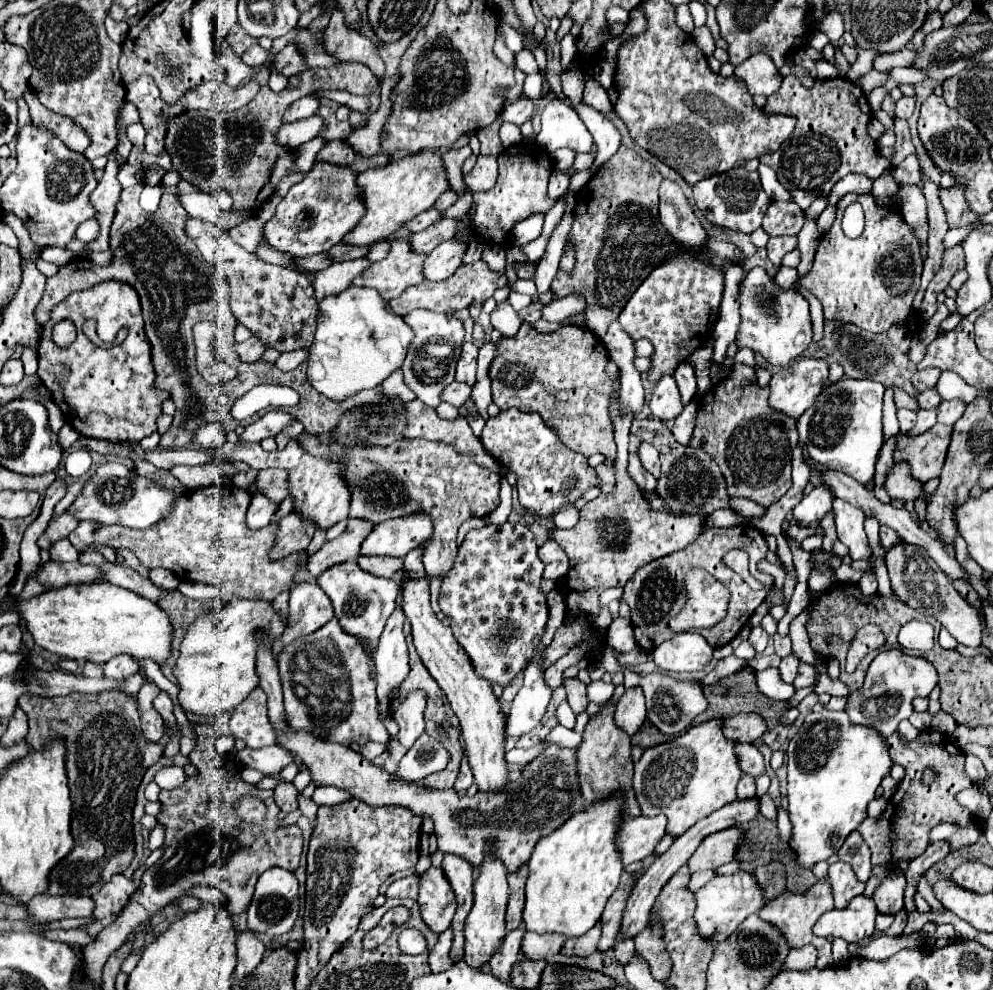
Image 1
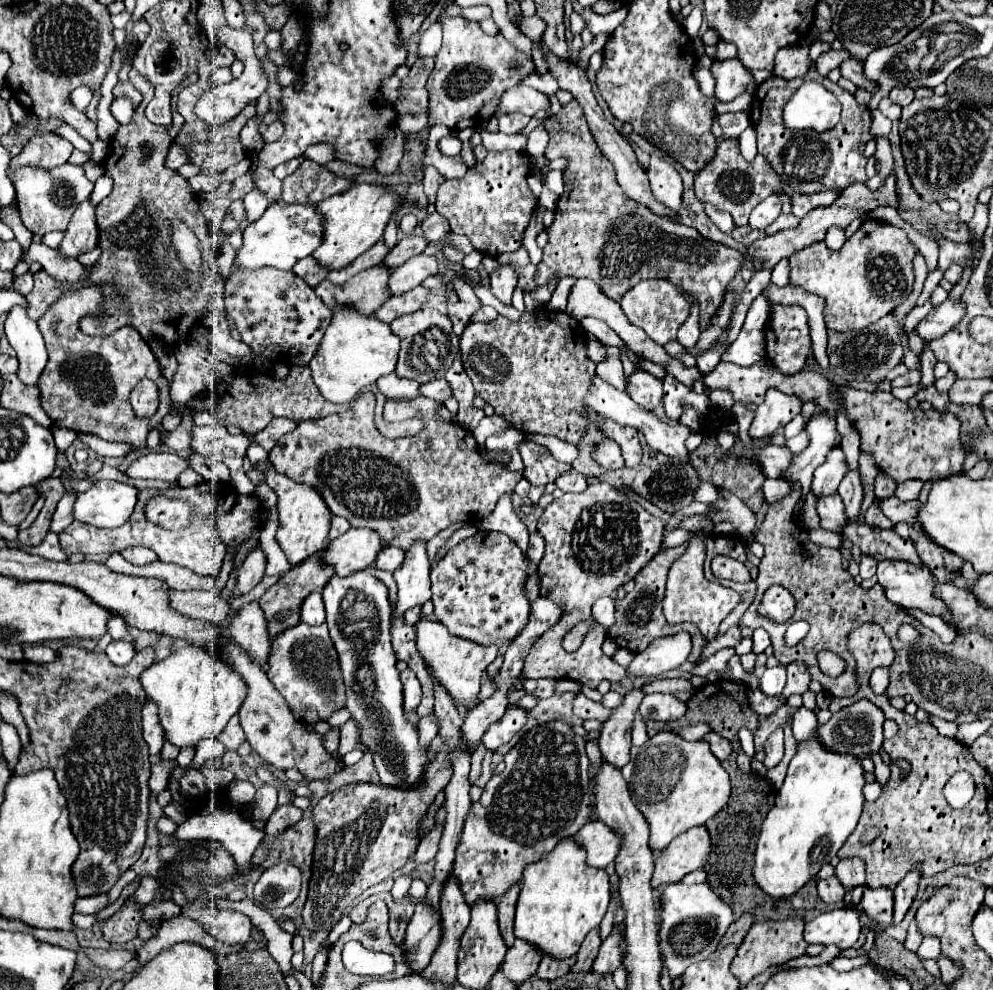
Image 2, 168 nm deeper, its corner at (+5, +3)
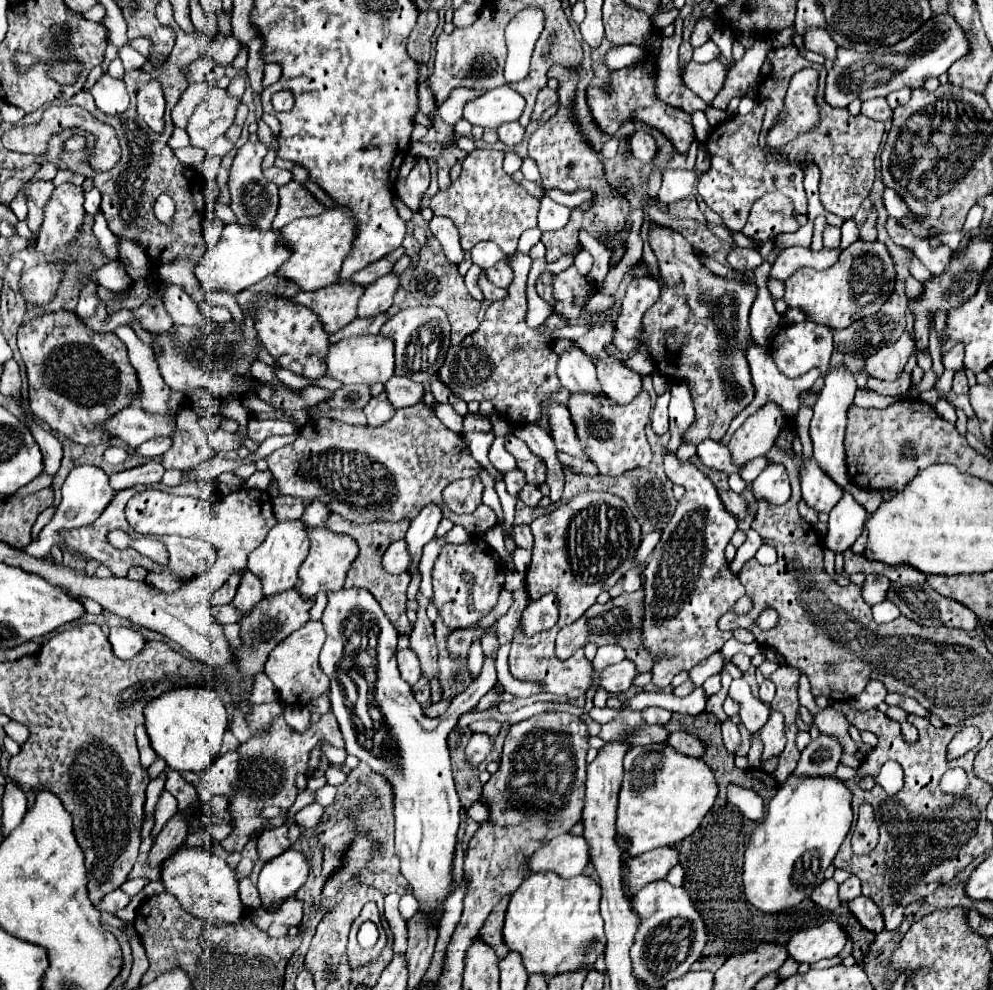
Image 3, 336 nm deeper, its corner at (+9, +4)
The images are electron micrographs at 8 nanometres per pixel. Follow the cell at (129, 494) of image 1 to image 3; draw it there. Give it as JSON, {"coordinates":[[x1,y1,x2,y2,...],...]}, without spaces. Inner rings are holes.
{"coordinates":[[79,465,65,479,61,493,63,493,63,499,61,499,61,505,57,507,55,517,51,519,51,523,47,527,43,527,43,531,39,533,39,539,25,547,25,551,29,555,33,555,33,557,47,557,51,547,59,543,59,533,63,529,83,527,83,525,93,523,99,517,99,513,103,513,107,509,107,505,113,501,117,491,111,487,109,477,107,477,107,473,103,469,99,469,95,465]]}

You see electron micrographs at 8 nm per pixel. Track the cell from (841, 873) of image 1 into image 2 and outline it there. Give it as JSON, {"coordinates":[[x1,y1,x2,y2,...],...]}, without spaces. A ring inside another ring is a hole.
{"coordinates":[[837,876,827,878,827,880,819,880,819,882,817,882,817,890,819,890,819,898,821,898,823,902,827,902,827,904,843,902,845,888,843,888,843,884,839,882]]}

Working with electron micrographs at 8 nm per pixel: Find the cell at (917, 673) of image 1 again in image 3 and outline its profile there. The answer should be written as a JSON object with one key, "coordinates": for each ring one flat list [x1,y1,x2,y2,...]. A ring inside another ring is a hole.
{"coordinates":[[821,733,817,739,811,739,811,743,801,751,801,759,797,763,795,773,799,775,833,775,839,767,843,755,843,747,837,741,835,735]]}

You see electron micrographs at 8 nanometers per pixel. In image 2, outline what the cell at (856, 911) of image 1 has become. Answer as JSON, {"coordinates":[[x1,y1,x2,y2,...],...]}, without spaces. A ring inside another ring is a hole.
{"coordinates":[[833,910,825,912,805,924,803,940,807,944,835,944,839,950,851,948,861,934,857,910]]}

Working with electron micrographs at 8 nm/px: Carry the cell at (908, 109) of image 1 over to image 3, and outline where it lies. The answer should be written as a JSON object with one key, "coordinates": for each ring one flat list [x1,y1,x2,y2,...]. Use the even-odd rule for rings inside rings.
{"coordinates":[[877,97,877,99,863,101,861,113,867,115,867,117,871,117,871,119,875,119,875,121,887,121,887,119,891,119,893,111,891,111,889,103,883,97]]}

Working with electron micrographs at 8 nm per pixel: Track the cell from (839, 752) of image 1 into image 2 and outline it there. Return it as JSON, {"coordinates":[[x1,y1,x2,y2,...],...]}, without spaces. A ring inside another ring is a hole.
{"coordinates":[[815,734,811,740,799,744,799,752,789,764,775,804,763,820,755,848,753,880,767,896,793,896,839,852,861,816,865,802,861,792,865,786,863,772,857,756,825,750]]}

